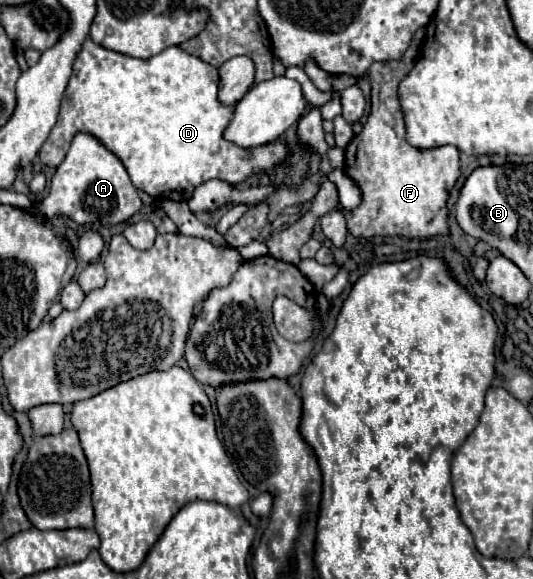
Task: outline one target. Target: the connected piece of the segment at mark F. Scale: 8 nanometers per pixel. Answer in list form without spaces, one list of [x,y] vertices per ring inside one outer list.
[[[415,33],[409,49],[403,53],[399,61],[385,61],[377,63],[373,69],[369,69],[371,79],[371,113],[367,117],[367,123],[363,125],[363,131],[351,139],[351,143],[345,147],[345,167],[343,171],[357,183],[361,189],[361,205],[351,209],[347,219],[347,229],[353,237],[409,237],[409,239],[423,239],[423,237],[437,237],[437,235],[449,235],[449,209],[447,209],[447,197],[449,191],[455,187],[461,171],[459,171],[459,151],[455,147],[437,147],[431,151],[417,151],[403,139],[403,115],[399,111],[397,101],[397,85],[407,71],[415,65],[415,57],[419,51],[419,43],[425,33]]]

